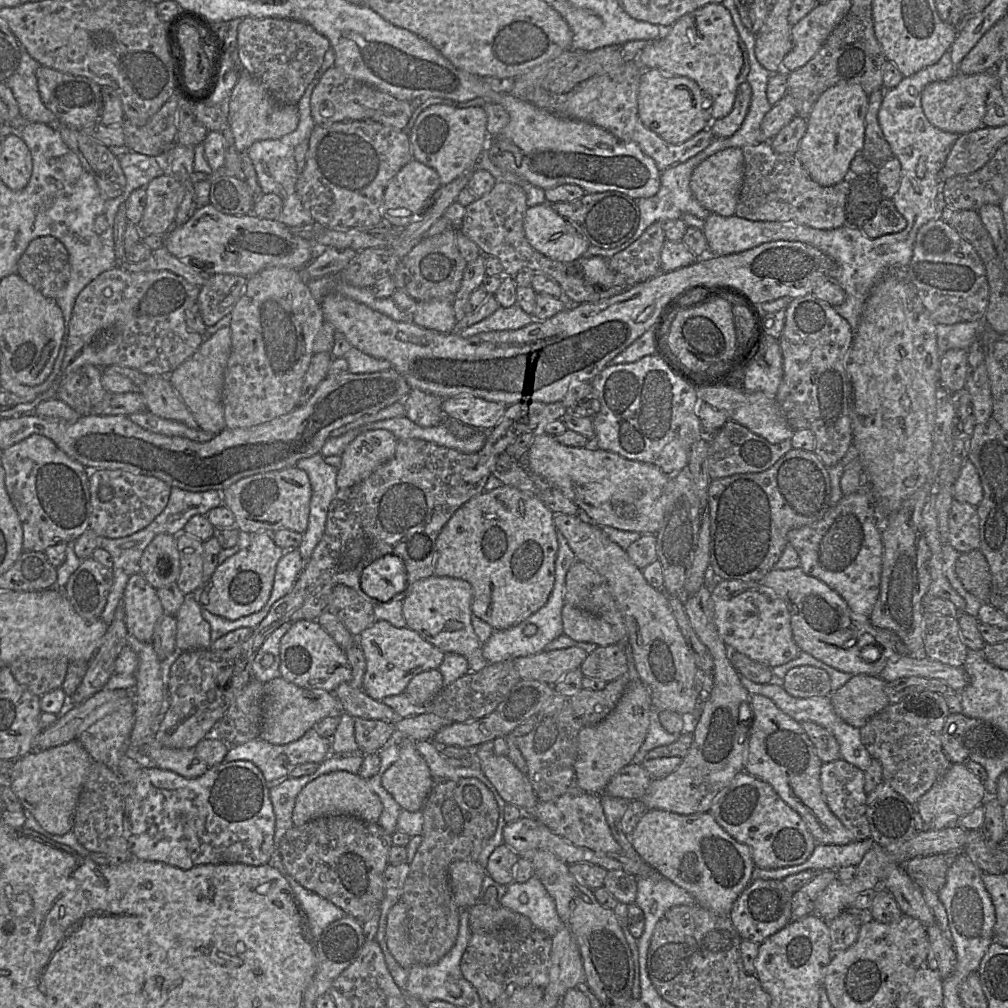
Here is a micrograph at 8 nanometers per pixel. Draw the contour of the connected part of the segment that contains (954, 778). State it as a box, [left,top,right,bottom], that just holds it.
[915,764,986,830]

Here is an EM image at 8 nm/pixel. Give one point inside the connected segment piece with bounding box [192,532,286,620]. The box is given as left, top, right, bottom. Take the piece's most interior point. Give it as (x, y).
(241, 585)

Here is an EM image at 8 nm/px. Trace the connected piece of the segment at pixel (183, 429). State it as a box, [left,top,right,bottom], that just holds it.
[128,411,215,443]

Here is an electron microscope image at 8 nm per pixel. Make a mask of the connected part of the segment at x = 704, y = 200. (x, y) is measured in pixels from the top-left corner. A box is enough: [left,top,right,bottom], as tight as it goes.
[689,148,744,216]

